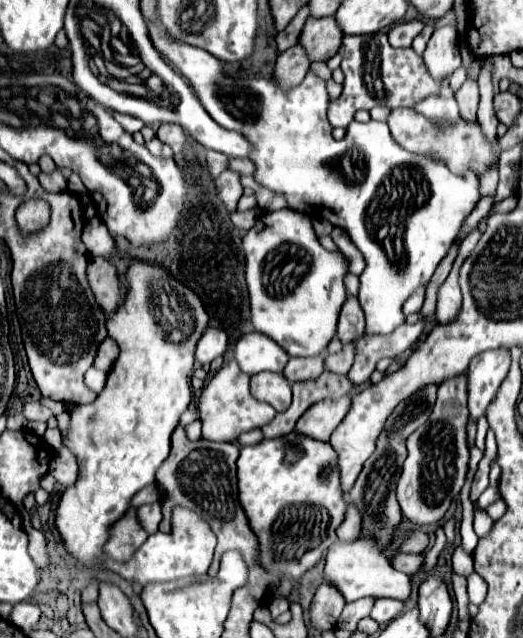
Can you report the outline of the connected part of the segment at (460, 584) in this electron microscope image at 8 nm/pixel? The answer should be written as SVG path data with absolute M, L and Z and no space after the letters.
M453 573L451 581L453 581L455 599L457 599L457 605L459 605L459 619L465 619L465 617L469 617L469 613L467 613L467 603L469 603L469 599L467 599L467 579L463 575Z

